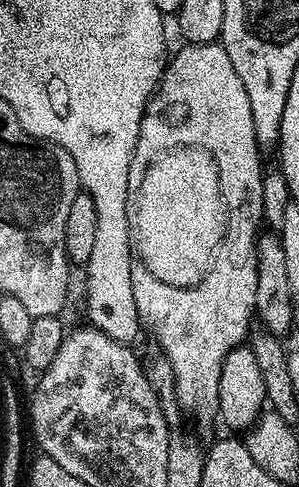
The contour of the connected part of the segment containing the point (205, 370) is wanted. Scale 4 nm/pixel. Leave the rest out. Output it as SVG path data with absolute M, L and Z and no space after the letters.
M222 42L187 43L179 52L172 54L167 67L159 79L159 86L154 95L143 108L143 120L139 126L137 149L133 153L133 161L129 165L129 193L127 194L127 220L129 221L129 237L131 250L143 262L143 267L155 279L133 278L133 301L137 305L139 322L144 328L151 330L153 338L159 342L162 358L169 361L175 378L176 404L191 410L191 415L199 423L216 422L219 413L219 397L217 385L221 385L221 365L225 357L234 347L240 346L248 338L253 327L255 302L257 301L257 241L264 222L262 211L262 183L265 174L263 163L259 160L261 148L257 141L257 133L253 129L253 109L249 109L249 96L245 94L245 85L241 85L241 77L237 77L237 69L233 61L229 61L229 53L225 53Z

